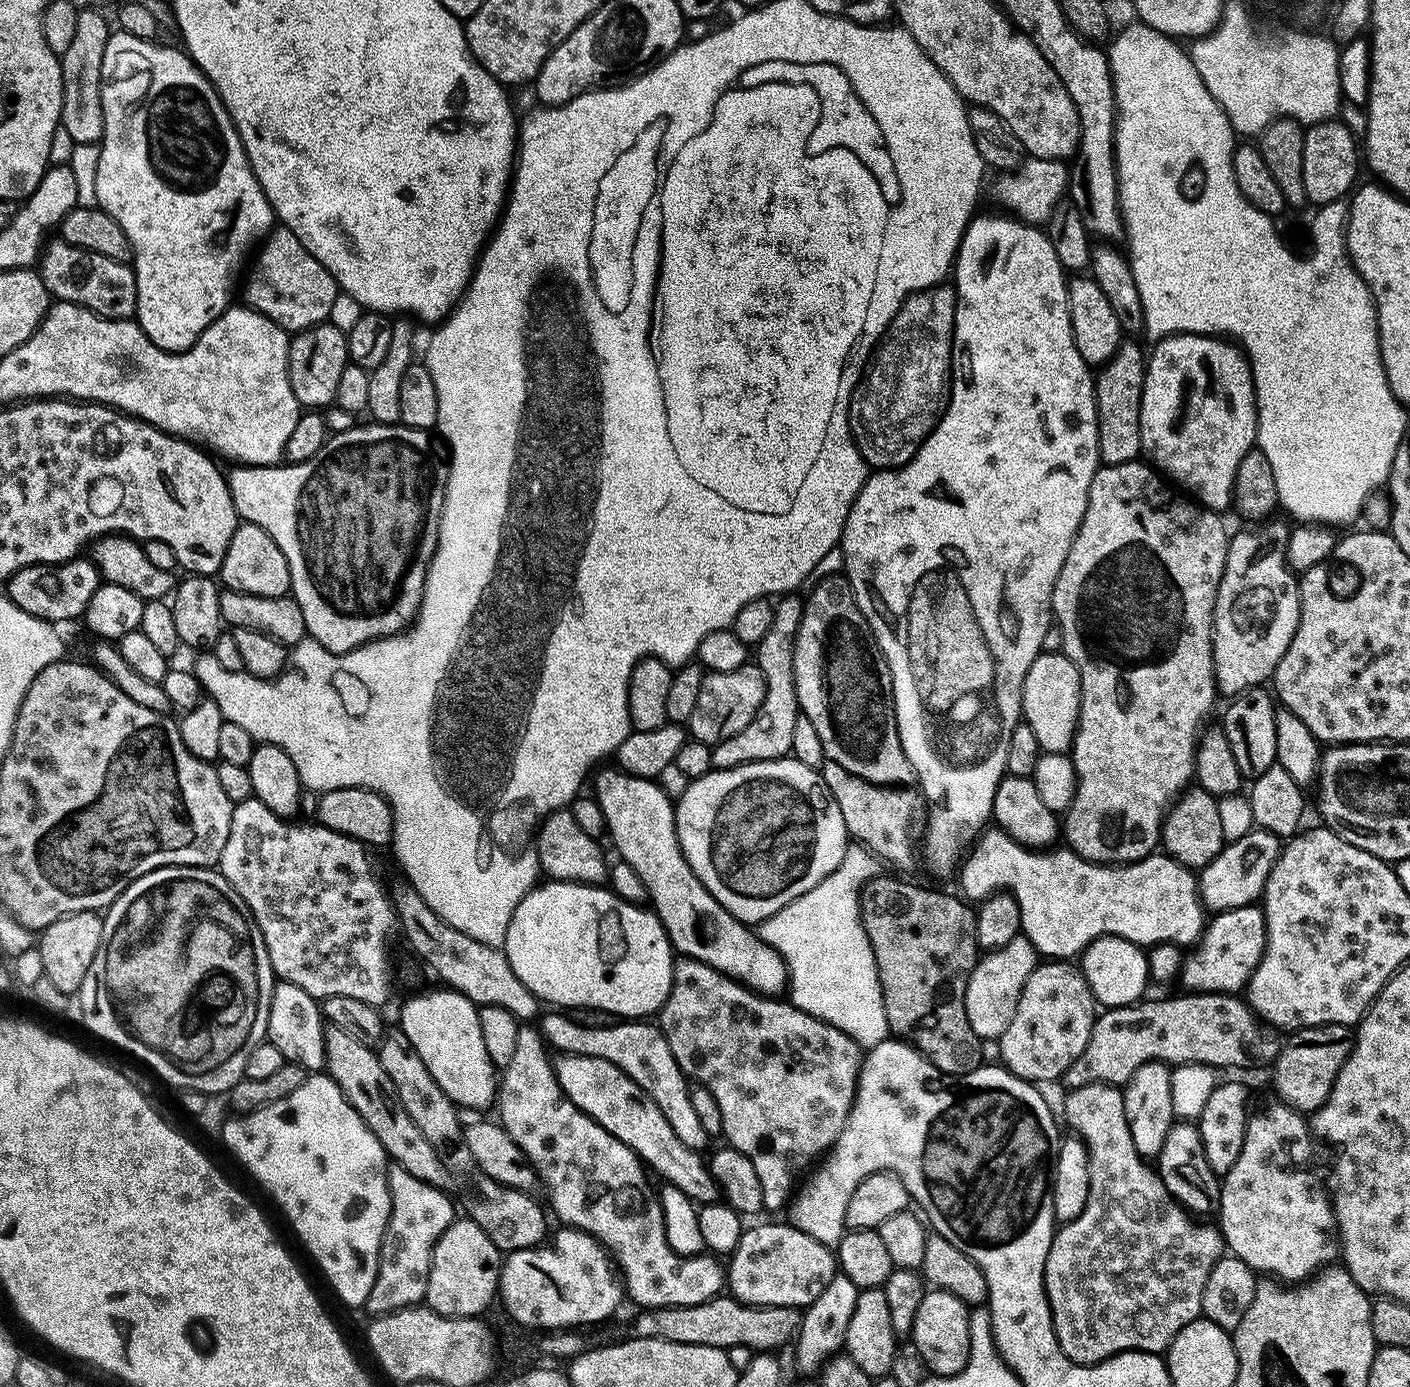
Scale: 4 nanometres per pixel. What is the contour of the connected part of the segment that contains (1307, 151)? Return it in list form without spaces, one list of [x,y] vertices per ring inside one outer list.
[[[1342,120],[1311,125],[1305,131],[1303,144],[1303,178],[1308,204],[1316,204],[1315,207],[1321,209],[1347,201],[1355,189],[1360,164],[1362,168],[1362,156],[1358,154],[1356,138]]]

